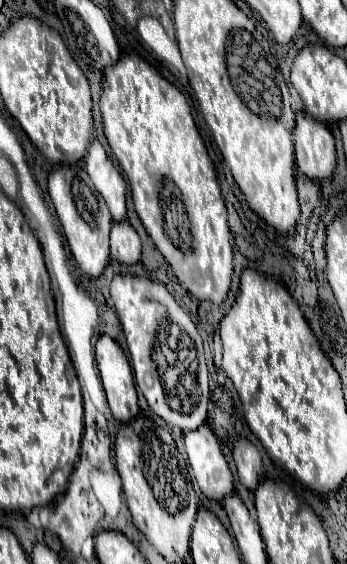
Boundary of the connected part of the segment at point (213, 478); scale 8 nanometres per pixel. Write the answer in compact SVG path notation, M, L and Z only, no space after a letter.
M203 423L199 429L183 433L183 443L203 495L217 501L229 495L233 491L233 475L211 427Z

